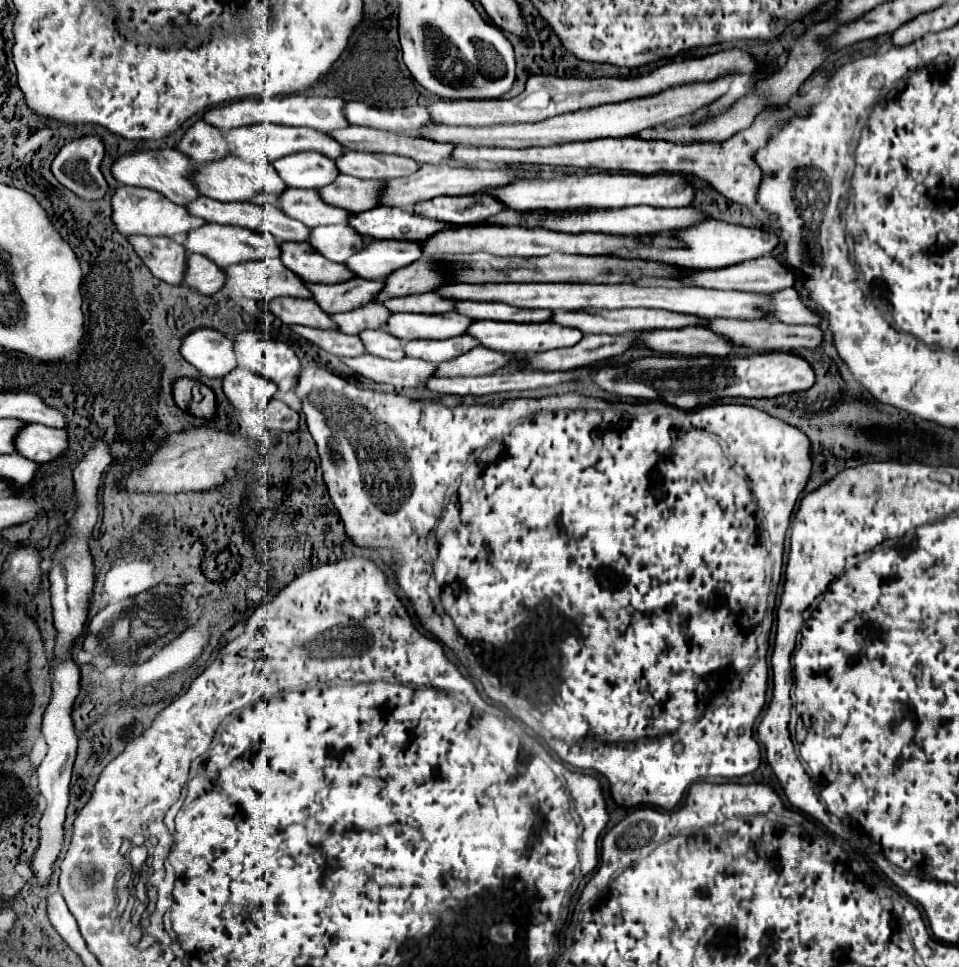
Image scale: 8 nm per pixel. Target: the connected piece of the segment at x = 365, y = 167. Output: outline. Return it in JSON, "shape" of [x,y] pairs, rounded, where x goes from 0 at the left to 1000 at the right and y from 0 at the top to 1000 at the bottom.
{"shape":[[[360,156],[351,166],[356,179],[376,185],[416,185],[433,179],[437,169],[426,162],[401,160],[401,158],[376,158],[376,156]]]}

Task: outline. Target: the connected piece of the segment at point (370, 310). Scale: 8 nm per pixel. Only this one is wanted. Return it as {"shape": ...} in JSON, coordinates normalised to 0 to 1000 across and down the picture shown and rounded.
{"shape":[[[385,313],[376,320],[347,326],[353,340],[362,346],[374,346],[381,340],[399,340],[406,328],[408,328],[408,322],[401,320],[399,313]]]}

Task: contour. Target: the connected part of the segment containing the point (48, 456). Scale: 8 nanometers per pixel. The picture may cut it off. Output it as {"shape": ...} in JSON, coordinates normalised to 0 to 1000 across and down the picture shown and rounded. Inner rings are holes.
{"shape":[[[30,437],[18,450],[18,468],[39,479],[62,475],[72,462],[72,450],[68,444],[55,444],[39,437]]]}

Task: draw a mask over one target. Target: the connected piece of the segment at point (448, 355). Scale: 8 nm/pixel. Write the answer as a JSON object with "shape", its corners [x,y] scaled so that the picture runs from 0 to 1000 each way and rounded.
{"shape":[[[481,346],[481,349],[472,349],[464,353],[426,353],[422,359],[422,365],[426,369],[435,369],[441,373],[464,375],[495,359],[499,359],[499,353],[495,349]]]}

